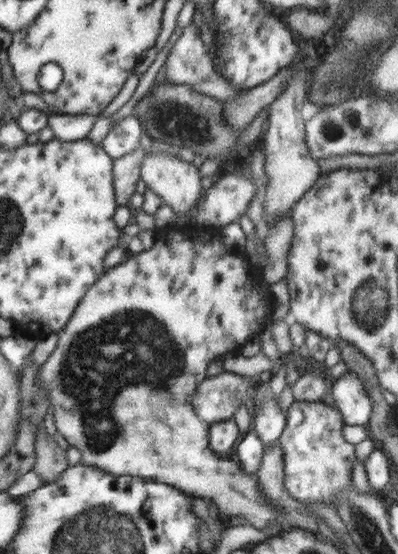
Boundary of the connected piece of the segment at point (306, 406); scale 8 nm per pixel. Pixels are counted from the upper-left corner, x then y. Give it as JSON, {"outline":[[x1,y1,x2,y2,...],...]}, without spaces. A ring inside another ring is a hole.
{"outline":[[294,400,291,406,284,412,285,424,282,433,279,435,279,448,283,452,283,485,284,490,293,499,301,503,325,503,327,507,335,509,333,502,333,493,337,490,344,490,351,486,351,476,349,476,349,468,351,468,351,460,356,458,353,456,353,445,347,444,341,436,342,415,337,409,329,408,329,405,320,401,297,401]]}

